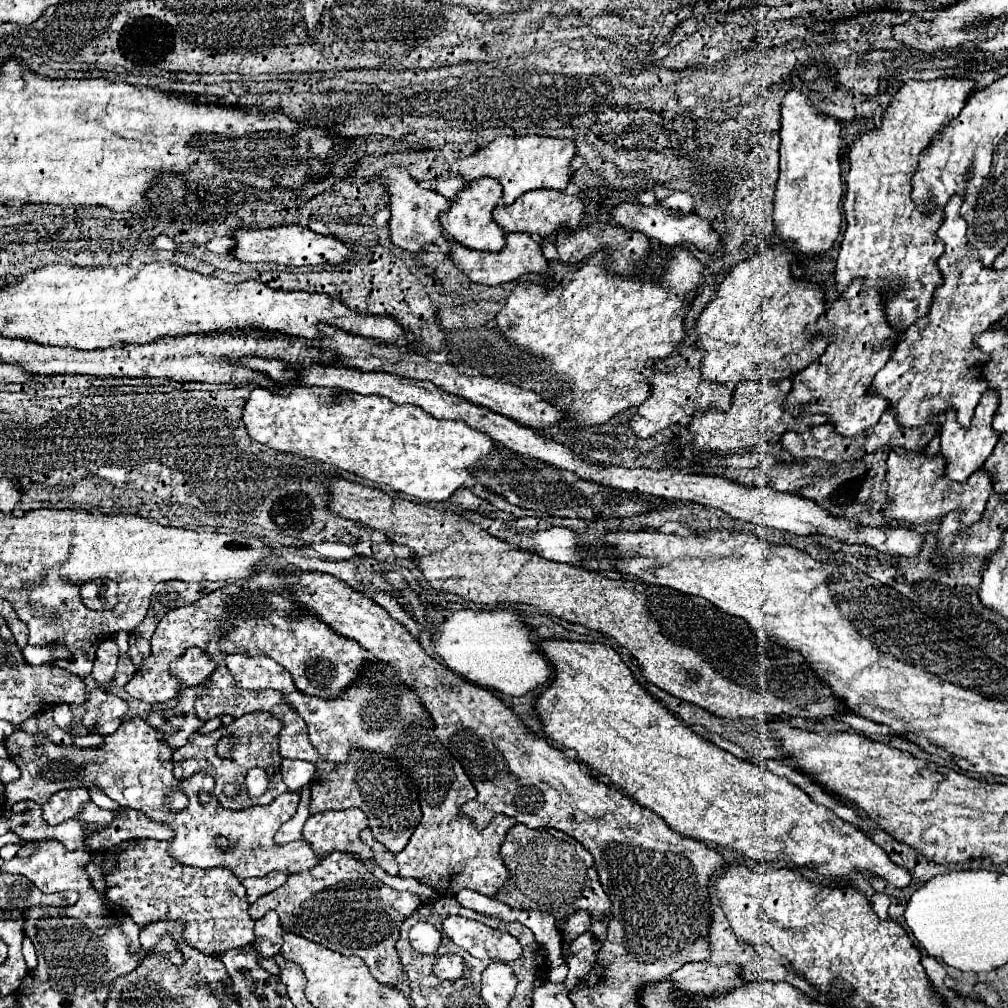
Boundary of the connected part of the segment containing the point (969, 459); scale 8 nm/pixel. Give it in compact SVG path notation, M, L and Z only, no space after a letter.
M986 390L980 398L980 404L974 410L972 416L972 424L970 428L962 428L956 422L956 414L952 414L952 410L946 414L944 424L940 426L940 456L944 458L944 476L948 480L954 482L968 482L968 478L982 468L982 464L986 462L986 458L992 454L996 442L998 442L998 434L992 430L992 418L998 406L998 398L996 394L992 394L990 390Z

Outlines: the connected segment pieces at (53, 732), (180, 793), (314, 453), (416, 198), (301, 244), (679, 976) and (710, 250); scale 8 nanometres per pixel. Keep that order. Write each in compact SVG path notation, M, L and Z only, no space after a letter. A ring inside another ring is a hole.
M44 710L42 714L36 714L36 716L28 718L28 722L24 722L22 730L24 730L24 732L30 732L30 734L44 732L44 734L50 736L56 744L66 744L66 746L72 744L70 736L68 736L66 732L62 732L62 730L54 724L54 720L52 720L52 710Z
M170 788L164 796L164 804L172 810L172 812L182 812L188 806L188 796L184 794L184 790L180 788Z
M300 384L272 390L254 388L242 420L256 442L322 460L426 502L448 500L470 478L470 468L496 448L490 436L476 434L468 424L436 420L412 404L398 406L384 396L360 396Z
M388 168L388 170L382 170L378 180L382 184L386 184L386 192L390 196L390 240L394 246L402 248L402 250L408 250L408 252L424 252L428 244L434 244L444 228L440 226L440 212L448 210L450 206L450 200L444 198L442 194L434 192L434 190L424 190L420 188L412 178L410 174L404 170L404 168Z
M284 226L270 230L244 232L236 238L236 248L232 252L242 262L276 262L286 266L320 266L320 264L340 264L350 260L352 252L344 242L334 236L322 236L302 226Z
M688 962L670 974L672 984L684 996L722 996L746 984L738 964Z
M620 204L618 208L614 208L612 218L618 226L624 226L630 232L642 232L648 238L654 238L656 242L660 242L662 246L684 246L684 244L692 244L698 250L706 252L706 254L714 254L720 246L720 236L716 234L716 230L712 228L710 220L700 218L698 214L684 214L672 208L666 208L662 204L654 204L654 206L642 206L642 204Z

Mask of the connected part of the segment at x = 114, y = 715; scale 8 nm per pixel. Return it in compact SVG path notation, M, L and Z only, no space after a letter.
M92 690L90 698L86 702L86 714L84 714L84 726L90 732L98 734L112 734L122 718L128 713L128 704L118 696L108 694L106 690Z

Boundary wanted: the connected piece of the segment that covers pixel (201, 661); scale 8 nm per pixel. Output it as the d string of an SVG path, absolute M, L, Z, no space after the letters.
M188 648L182 658L172 664L172 674L176 674L176 678L180 678L186 686L198 686L212 674L214 668L216 664L200 652L200 648Z

